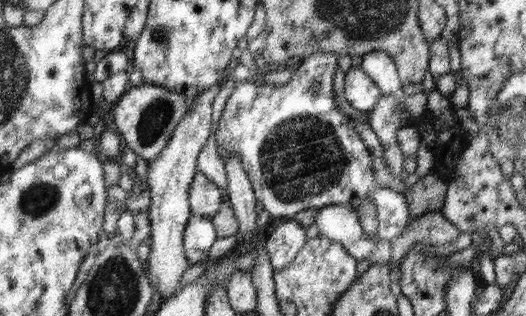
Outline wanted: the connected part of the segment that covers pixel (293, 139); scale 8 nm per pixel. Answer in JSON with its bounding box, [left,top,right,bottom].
[215,52,413,241]

